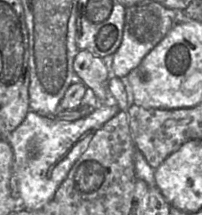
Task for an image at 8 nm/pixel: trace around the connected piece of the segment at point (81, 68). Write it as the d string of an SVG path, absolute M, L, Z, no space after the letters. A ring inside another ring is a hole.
M79 50L73 61L73 69L77 80L91 89L97 98L97 104L109 102L111 94L108 90L109 73L103 58L92 53Z

